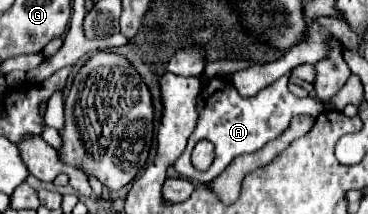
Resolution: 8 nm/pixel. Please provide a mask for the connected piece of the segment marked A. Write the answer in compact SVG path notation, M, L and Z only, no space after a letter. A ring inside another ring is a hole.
M288 75L279 78L269 87L262 89L259 95L255 95L253 99L245 99L237 93L237 89L231 85L229 79L209 79L205 83L205 87L201 89L197 103L199 103L199 119L195 131L188 139L185 153L181 155L181 159L175 163L175 171L185 177L185 179L193 179L197 183L211 183L237 155L243 153L255 153L259 151L267 141L275 139L277 135L281 135L281 131L285 131L291 123L291 119L295 115L311 115L317 117L323 111L323 103L315 101L311 97L295 97L291 95L288 89ZM207 139L215 145L215 159L213 165L207 171L197 171L191 165L191 154L193 147L201 141Z

